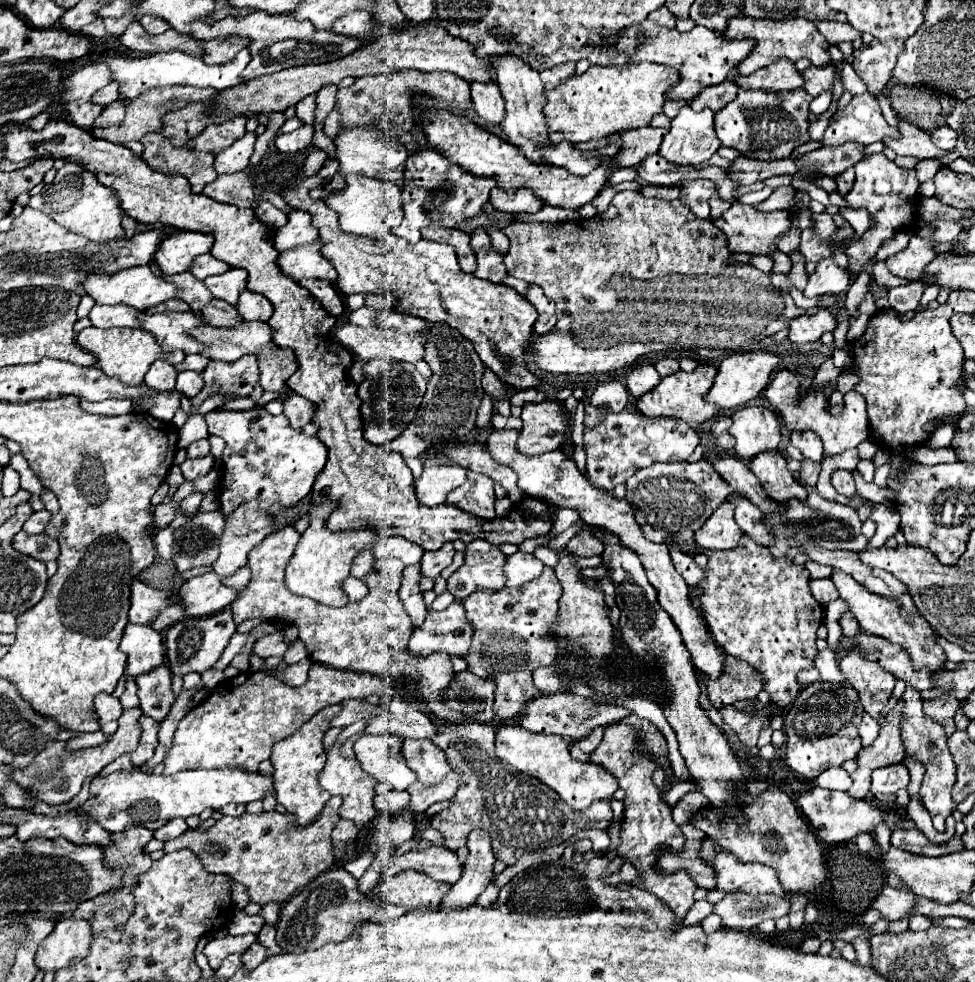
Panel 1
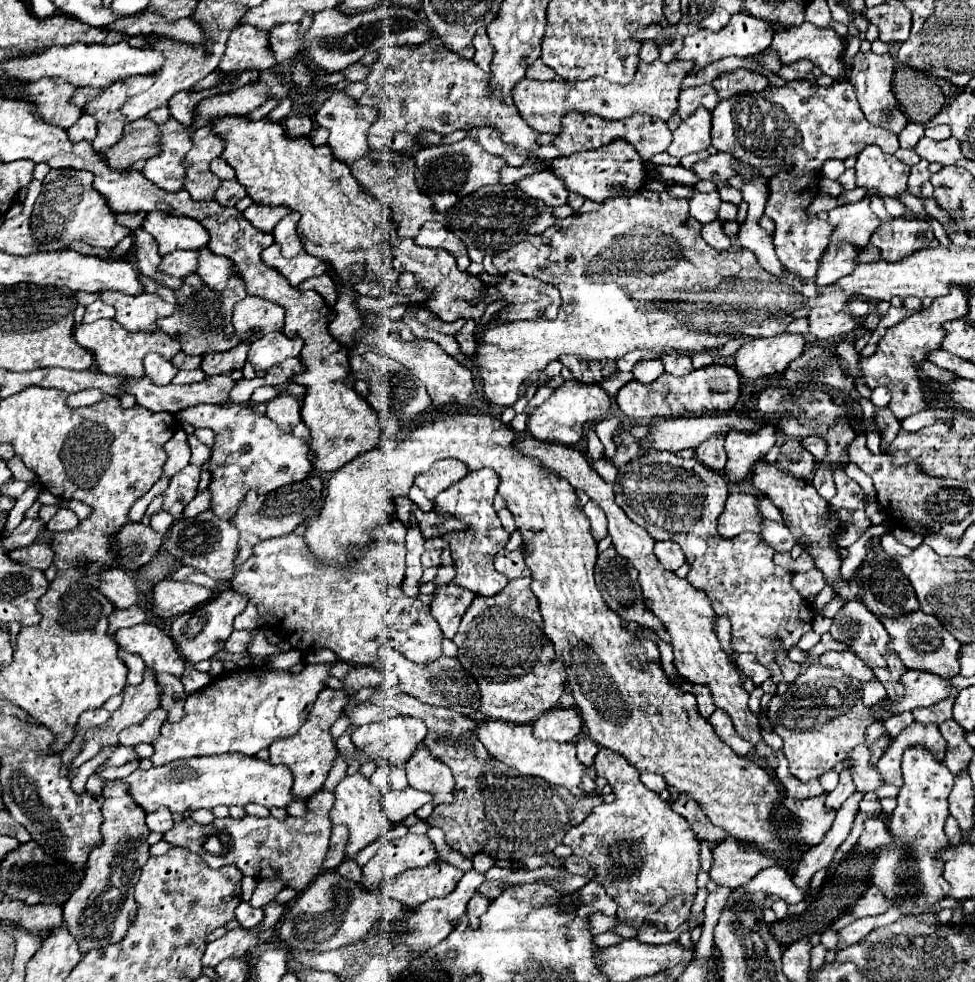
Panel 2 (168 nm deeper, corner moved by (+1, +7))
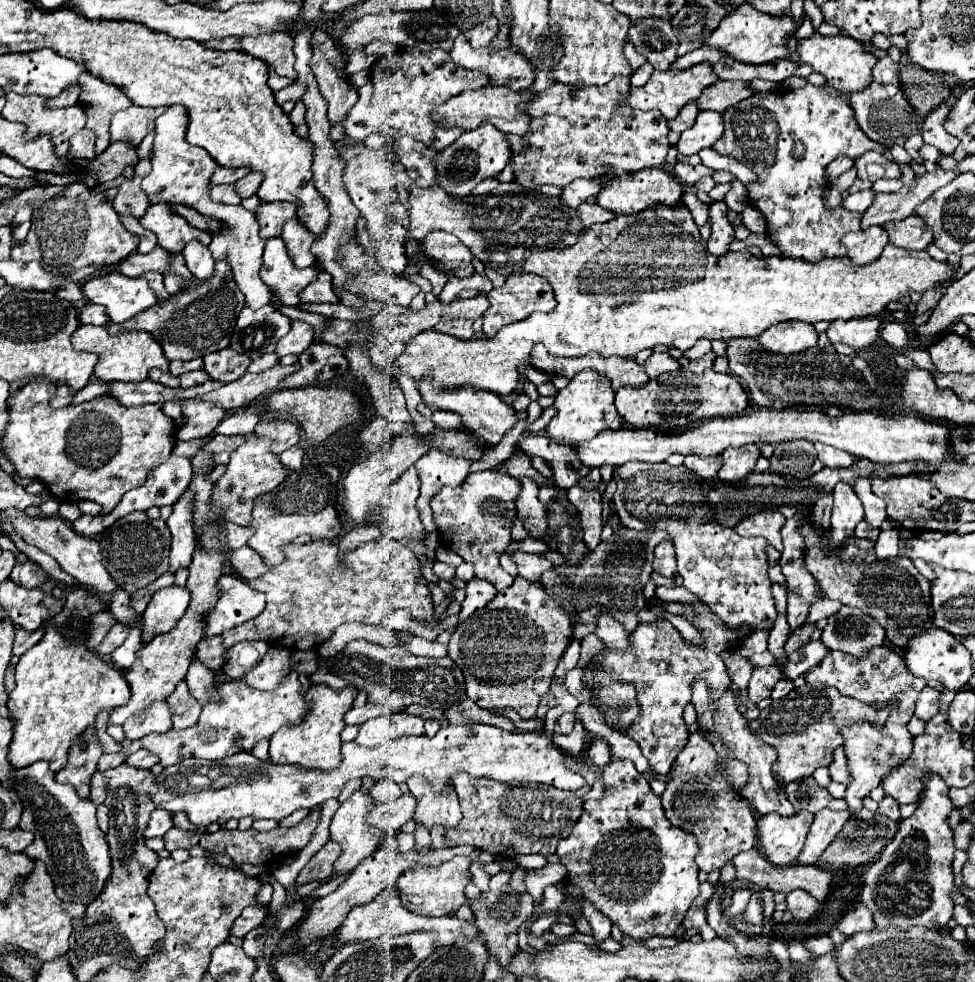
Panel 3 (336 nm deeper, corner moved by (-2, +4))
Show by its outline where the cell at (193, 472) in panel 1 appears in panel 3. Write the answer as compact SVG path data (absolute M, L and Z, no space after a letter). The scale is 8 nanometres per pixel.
M184 492L174 504L174 512L168 518L168 528L172 532L172 550L170 550L170 568L174 574L180 568L188 568L192 562L192 552L196 546L192 530L192 498L190 492Z

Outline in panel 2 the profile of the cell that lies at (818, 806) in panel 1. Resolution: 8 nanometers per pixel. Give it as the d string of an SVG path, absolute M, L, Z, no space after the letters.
M827 793L803 801L795 801L785 797L783 805L789 809L789 813L795 817L797 831L795 831L795 843L797 845L817 845L827 829L831 829L831 821L835 821L833 809L825 807Z

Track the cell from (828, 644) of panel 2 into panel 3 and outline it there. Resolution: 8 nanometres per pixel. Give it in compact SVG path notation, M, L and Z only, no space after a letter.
M808 642L796 652L788 656L788 664L784 666L784 676L786 680L796 680L798 676L806 674L810 668L814 668L824 656L826 656L826 646L822 642Z

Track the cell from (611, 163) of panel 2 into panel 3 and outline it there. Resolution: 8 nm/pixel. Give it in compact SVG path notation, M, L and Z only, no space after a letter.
M648 168L642 172L636 172L632 176L622 176L622 178L612 178L608 184L604 184L602 192L598 194L598 204L614 214L638 214L644 208L650 208L654 204L666 204L666 206L678 206L682 204L682 194L684 186L674 178L668 176L660 168Z

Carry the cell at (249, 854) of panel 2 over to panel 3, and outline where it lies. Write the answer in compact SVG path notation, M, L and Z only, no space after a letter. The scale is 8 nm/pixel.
M310 812L298 826L294 828L276 828L276 830L270 830L270 832L256 832L254 828L246 830L246 832L240 832L240 830L226 830L226 828L220 828L218 832L204 832L204 834L196 834L196 832L190 832L190 830L180 830L180 828L170 828L170 832L166 832L164 836L164 842L166 842L166 850L168 852L174 852L176 848L192 848L192 846L202 846L206 848L208 852L214 852L214 854L226 854L230 856L234 862L238 864L278 864L280 860L286 858L286 852L296 852L296 850L302 850L316 826L318 826L318 820L320 820L320 814L318 812Z

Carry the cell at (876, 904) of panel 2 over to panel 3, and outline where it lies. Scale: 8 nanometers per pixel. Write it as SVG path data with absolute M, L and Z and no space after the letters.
M860 902L856 904L840 922L838 922L838 930L844 934L844 936L852 936L860 930L874 930L876 924L872 920L872 912Z

